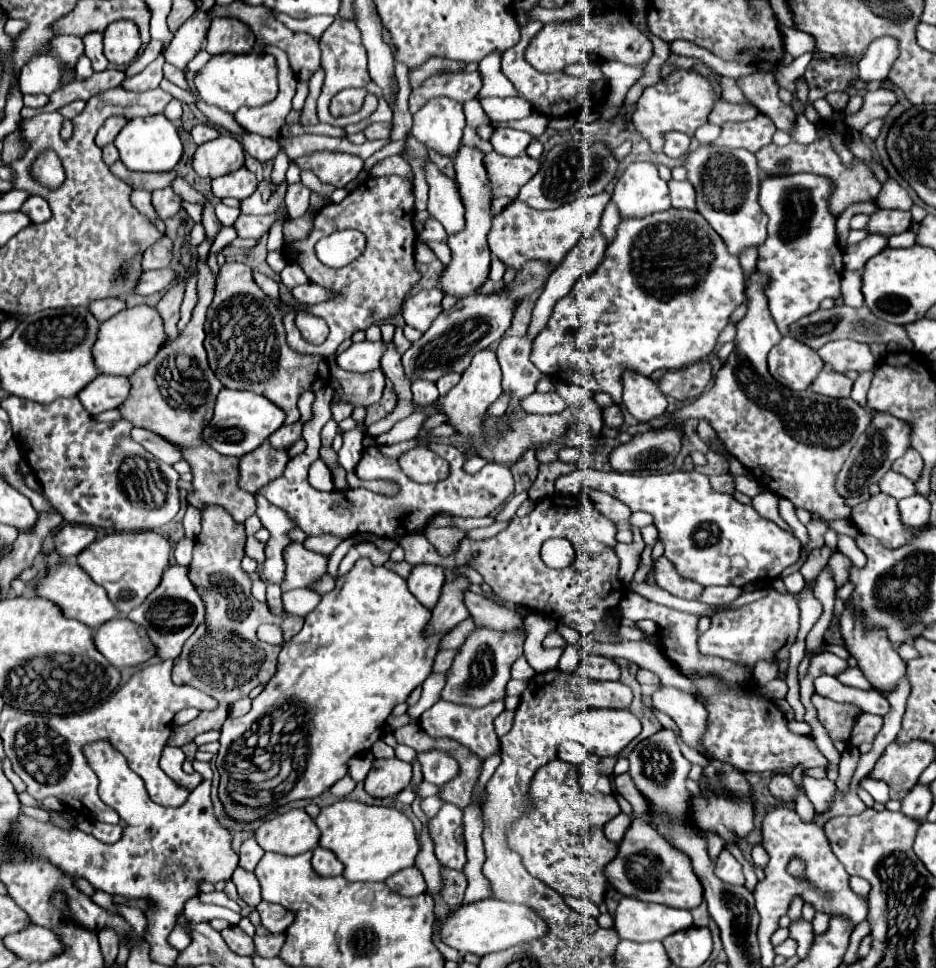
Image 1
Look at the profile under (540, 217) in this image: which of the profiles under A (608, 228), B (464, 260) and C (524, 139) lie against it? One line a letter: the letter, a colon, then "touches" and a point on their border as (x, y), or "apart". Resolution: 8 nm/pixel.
A: touches (601, 214)
B: touches (487, 236)
C: apart

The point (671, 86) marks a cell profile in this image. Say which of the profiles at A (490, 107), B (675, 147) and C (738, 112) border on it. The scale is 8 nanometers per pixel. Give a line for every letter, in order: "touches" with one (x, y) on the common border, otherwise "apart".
A: apart
B: touches (676, 130)
C: touches (711, 110)

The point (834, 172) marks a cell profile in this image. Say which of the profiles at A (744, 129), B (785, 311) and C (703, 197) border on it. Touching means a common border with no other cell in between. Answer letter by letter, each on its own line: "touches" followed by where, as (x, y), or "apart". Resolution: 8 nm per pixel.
A: touches (763, 146)
B: touches (817, 175)
C: touches (757, 164)

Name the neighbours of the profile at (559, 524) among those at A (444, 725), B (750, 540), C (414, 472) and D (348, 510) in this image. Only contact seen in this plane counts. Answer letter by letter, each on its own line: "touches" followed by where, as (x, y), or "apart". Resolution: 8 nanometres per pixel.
A: apart
B: touches (567, 495)
C: apart
D: touches (409, 534)

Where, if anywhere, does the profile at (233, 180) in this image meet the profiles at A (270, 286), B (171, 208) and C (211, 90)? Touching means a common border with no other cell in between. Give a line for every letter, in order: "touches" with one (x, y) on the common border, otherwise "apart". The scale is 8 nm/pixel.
A: apart
B: apart
C: apart

